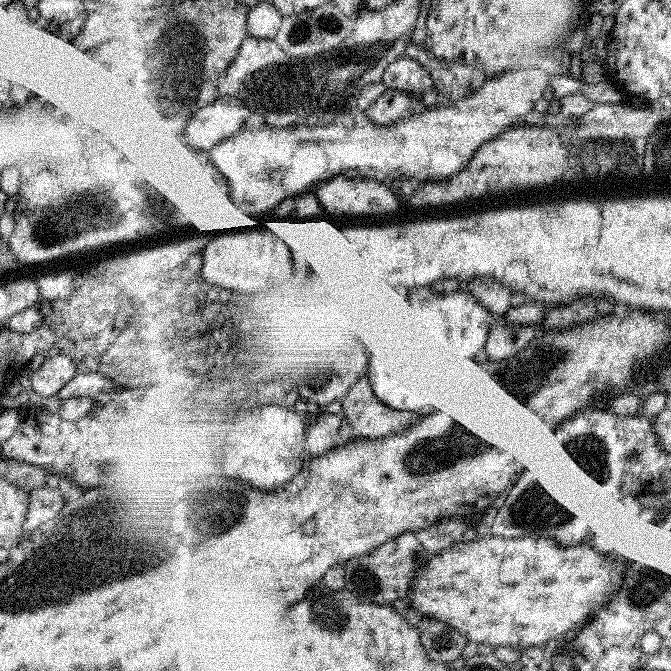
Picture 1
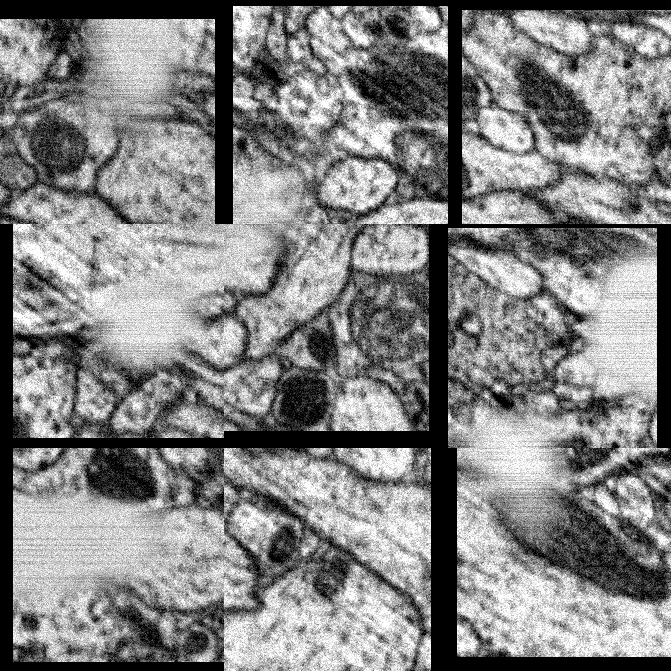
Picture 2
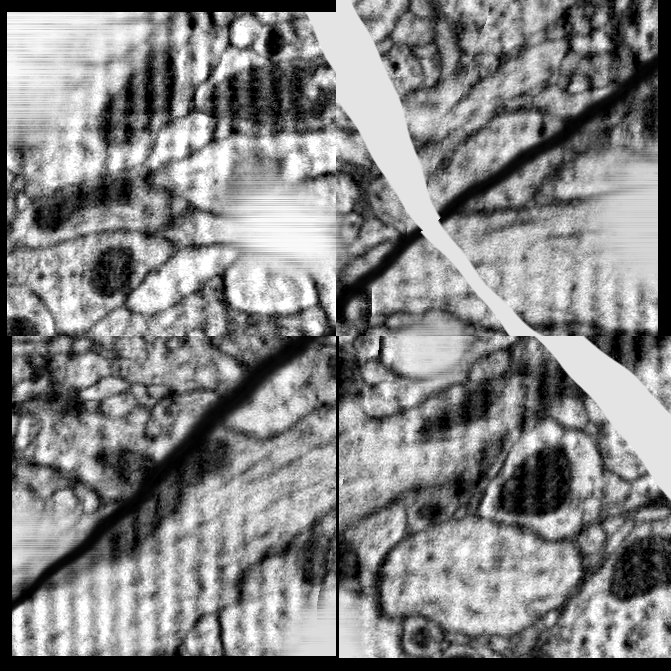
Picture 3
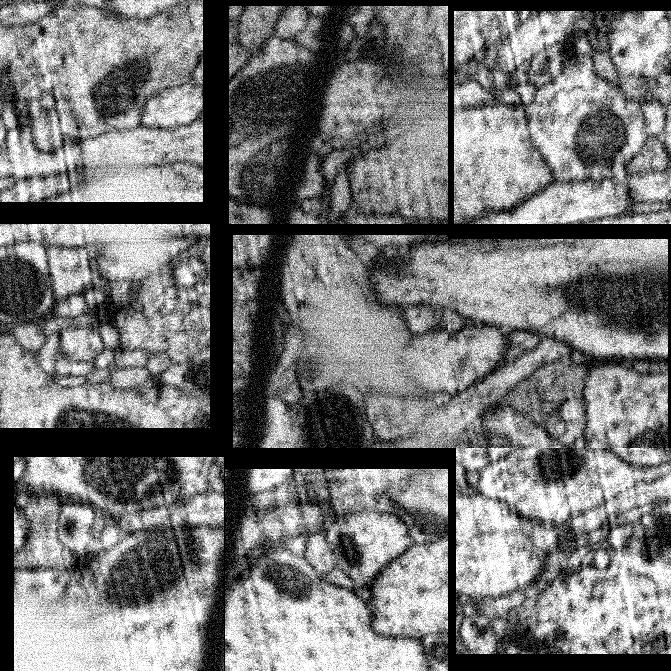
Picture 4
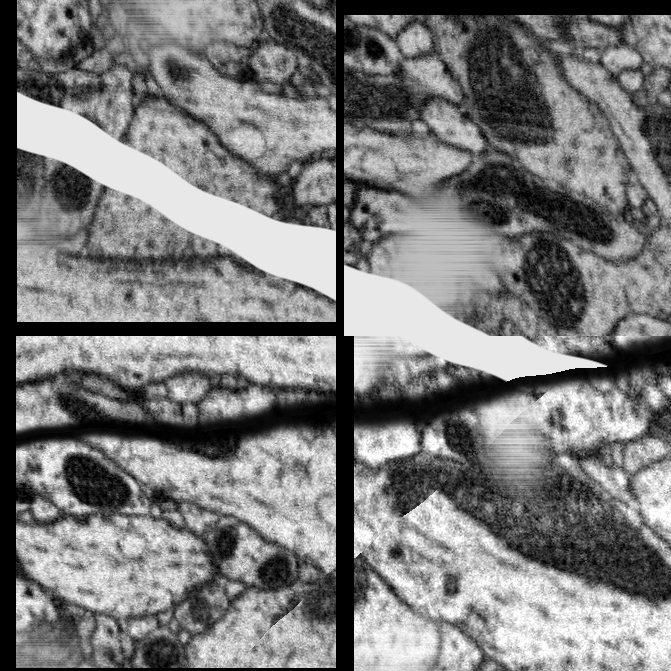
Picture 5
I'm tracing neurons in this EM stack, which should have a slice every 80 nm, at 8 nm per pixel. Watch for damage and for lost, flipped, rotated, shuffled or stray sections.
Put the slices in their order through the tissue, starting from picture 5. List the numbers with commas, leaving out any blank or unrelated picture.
5, 1, 3, 2, 4

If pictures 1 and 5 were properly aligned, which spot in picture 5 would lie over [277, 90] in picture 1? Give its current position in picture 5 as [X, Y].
[404, 102]

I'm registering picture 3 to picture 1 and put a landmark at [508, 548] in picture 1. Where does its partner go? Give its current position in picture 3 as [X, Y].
[497, 533]

